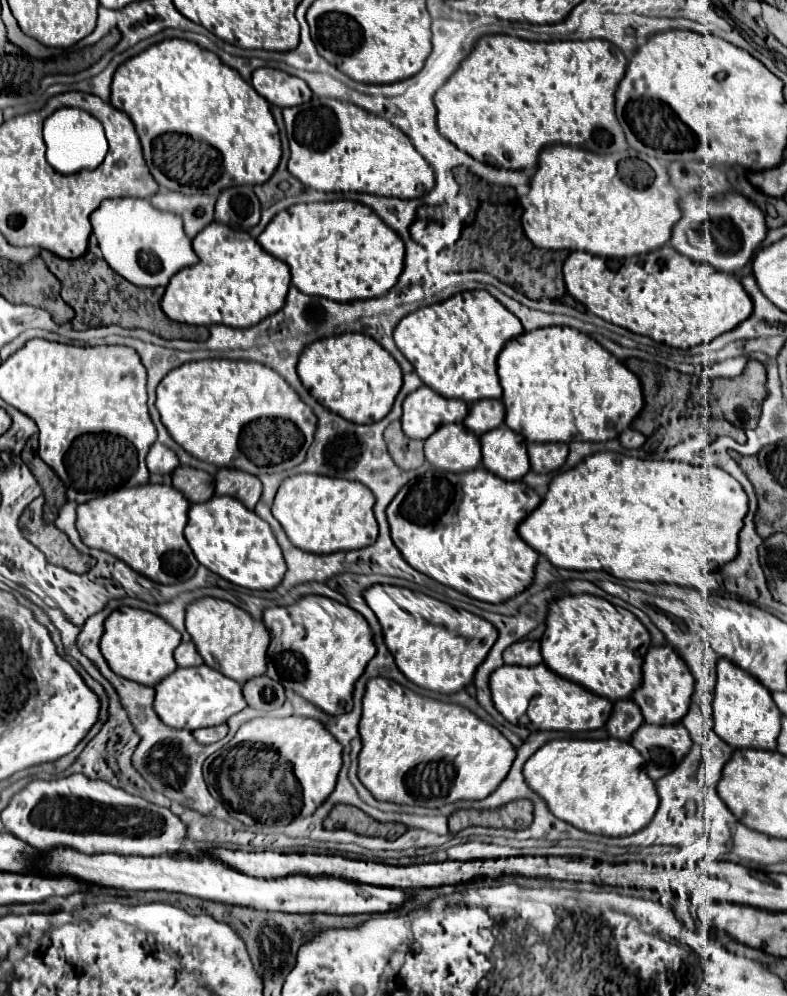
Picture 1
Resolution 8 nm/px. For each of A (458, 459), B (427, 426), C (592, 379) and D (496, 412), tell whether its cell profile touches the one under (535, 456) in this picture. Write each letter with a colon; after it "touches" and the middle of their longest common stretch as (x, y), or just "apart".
A: apart
B: apart
C: touches (548, 442)
D: apart

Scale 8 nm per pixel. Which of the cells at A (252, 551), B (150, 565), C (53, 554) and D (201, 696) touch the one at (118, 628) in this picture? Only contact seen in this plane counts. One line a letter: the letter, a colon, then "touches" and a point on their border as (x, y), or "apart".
A: apart
B: apart
C: apart
D: touches (166, 676)

